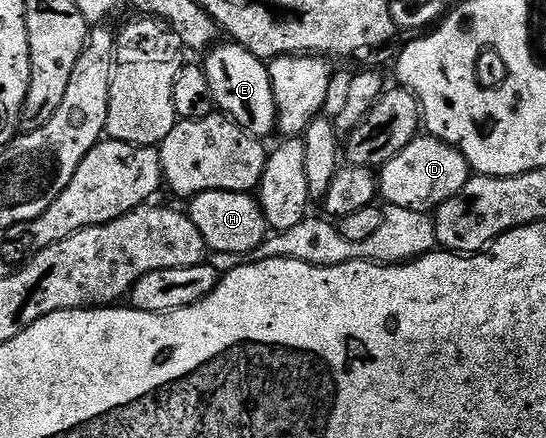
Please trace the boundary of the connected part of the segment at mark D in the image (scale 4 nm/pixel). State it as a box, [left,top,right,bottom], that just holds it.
[378,136,470,214]

